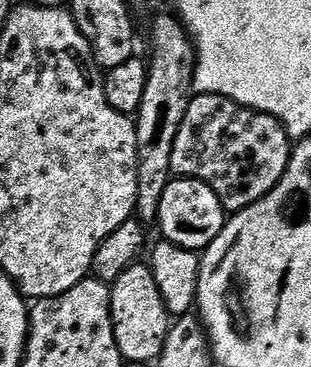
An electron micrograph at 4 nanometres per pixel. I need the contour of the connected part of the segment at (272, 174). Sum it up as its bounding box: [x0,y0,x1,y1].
[172,93,292,215]

